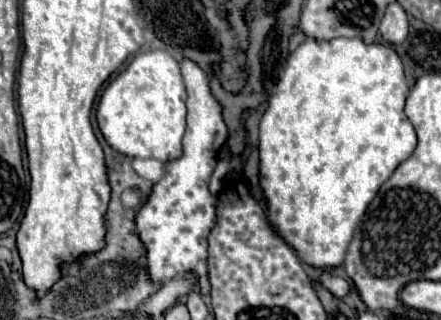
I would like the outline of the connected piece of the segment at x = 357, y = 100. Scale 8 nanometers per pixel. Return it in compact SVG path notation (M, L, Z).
M307 38L287 57L259 124L259 184L267 200L269 224L305 264L313 268L343 264L353 230L369 202L391 172L413 154L417 136L403 114L407 92L403 62L391 46L367 46L361 38L329 42Z

